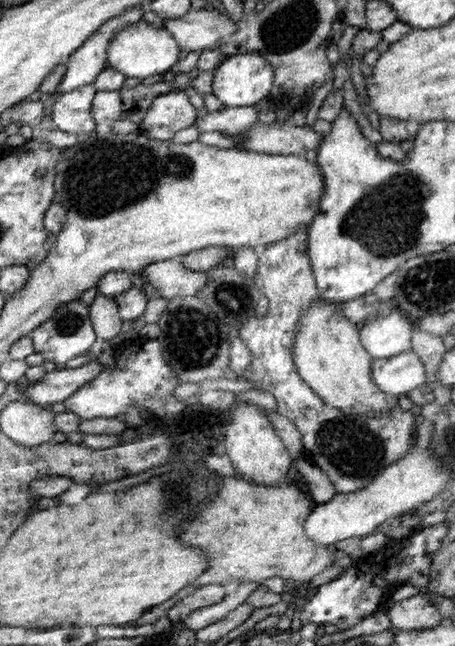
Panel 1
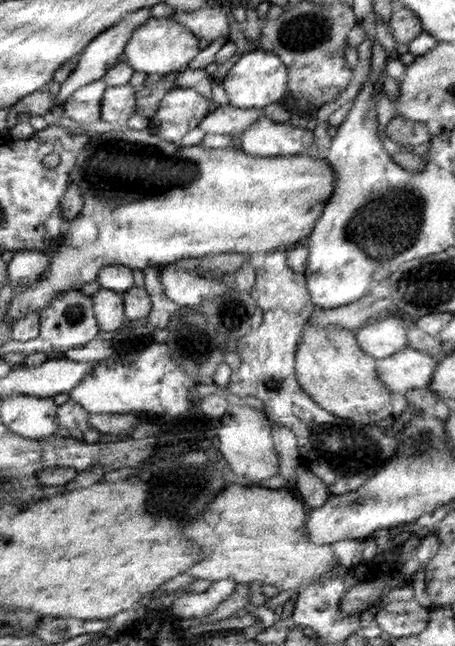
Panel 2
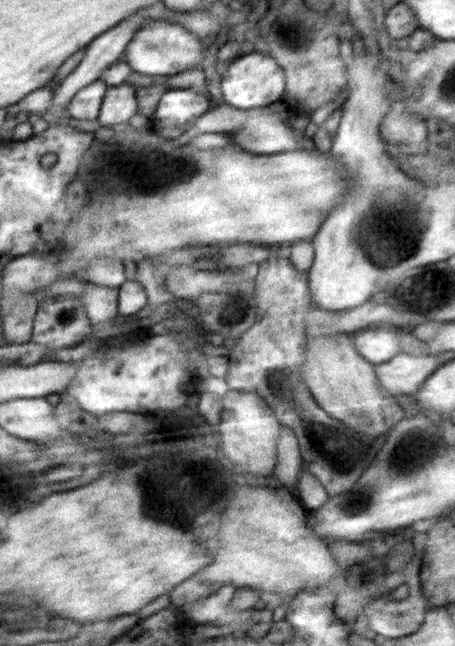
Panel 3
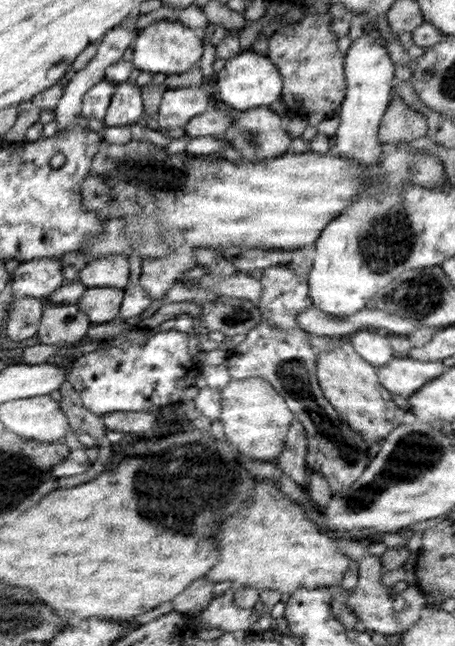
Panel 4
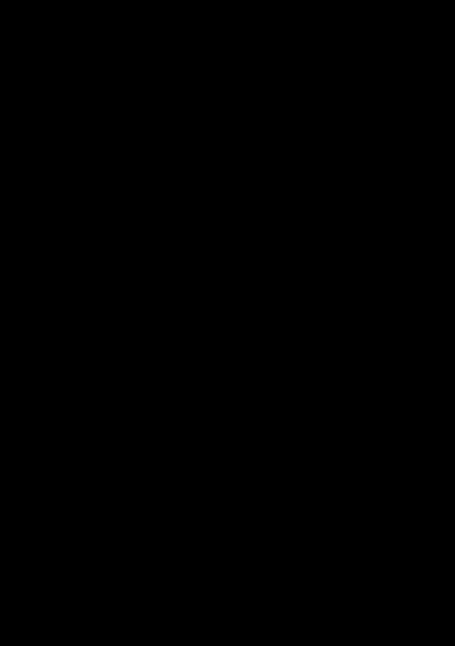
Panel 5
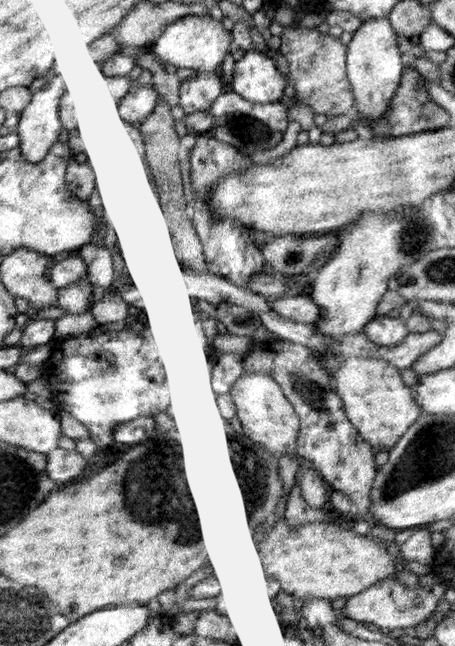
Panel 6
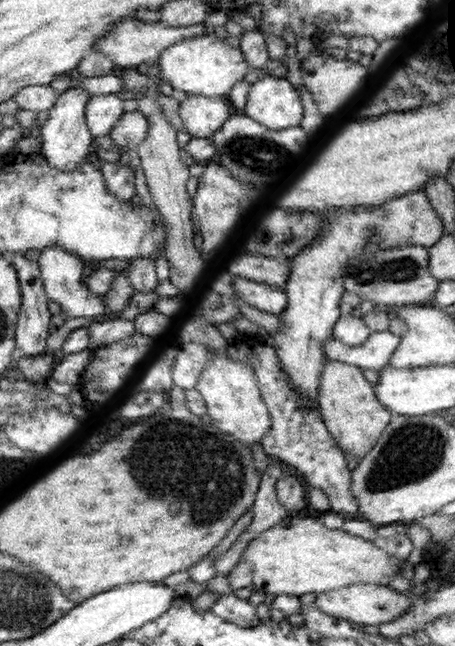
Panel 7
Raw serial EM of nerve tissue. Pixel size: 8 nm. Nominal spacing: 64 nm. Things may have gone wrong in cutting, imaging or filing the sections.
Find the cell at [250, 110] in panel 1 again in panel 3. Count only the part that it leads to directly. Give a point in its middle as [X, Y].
[225, 120]

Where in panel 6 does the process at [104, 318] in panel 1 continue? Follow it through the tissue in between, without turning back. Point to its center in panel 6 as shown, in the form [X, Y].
[77, 298]

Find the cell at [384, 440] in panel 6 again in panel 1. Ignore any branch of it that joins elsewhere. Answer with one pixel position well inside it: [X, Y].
[328, 352]

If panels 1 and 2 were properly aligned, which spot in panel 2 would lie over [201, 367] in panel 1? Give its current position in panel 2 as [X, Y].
[202, 373]

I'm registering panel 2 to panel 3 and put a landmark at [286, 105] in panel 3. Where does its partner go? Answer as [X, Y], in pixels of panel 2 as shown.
[287, 104]

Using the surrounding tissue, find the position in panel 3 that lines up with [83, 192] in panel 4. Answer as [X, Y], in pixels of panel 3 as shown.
[75, 187]

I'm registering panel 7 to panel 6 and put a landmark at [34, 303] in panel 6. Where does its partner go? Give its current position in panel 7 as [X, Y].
[70, 311]

